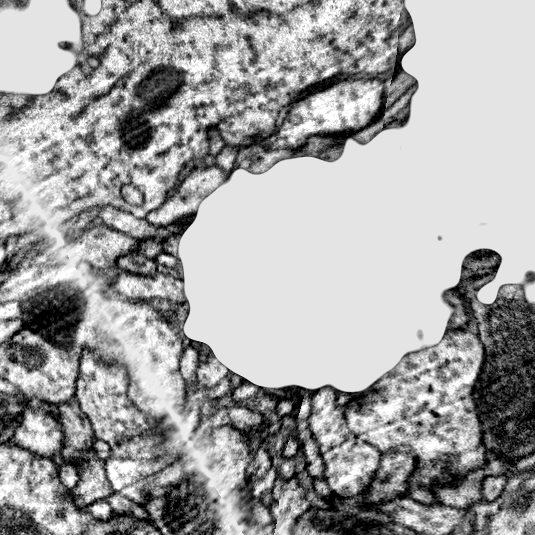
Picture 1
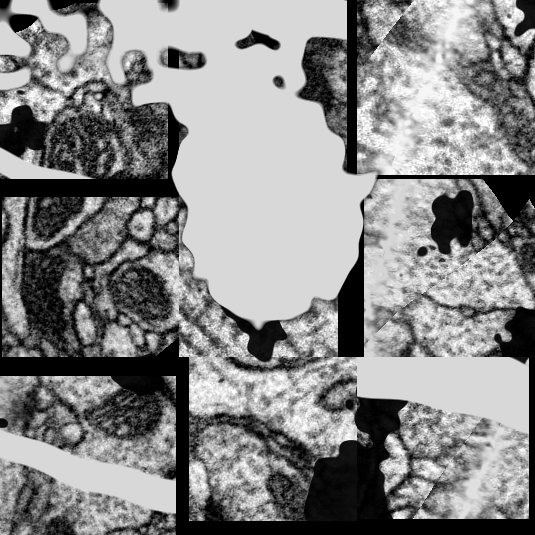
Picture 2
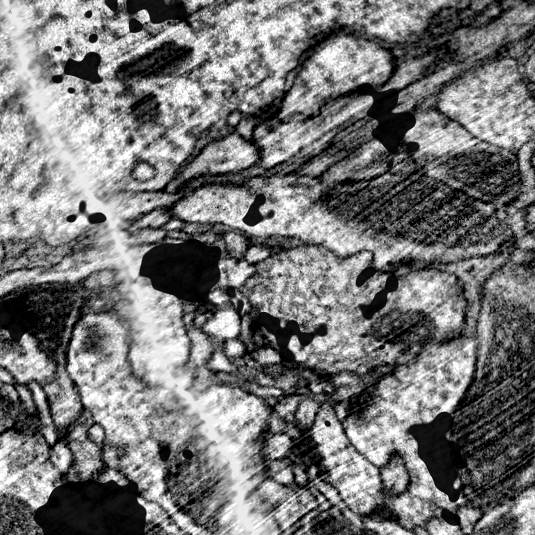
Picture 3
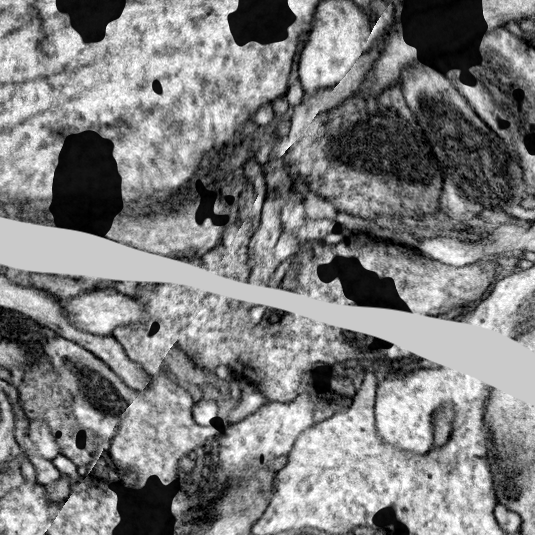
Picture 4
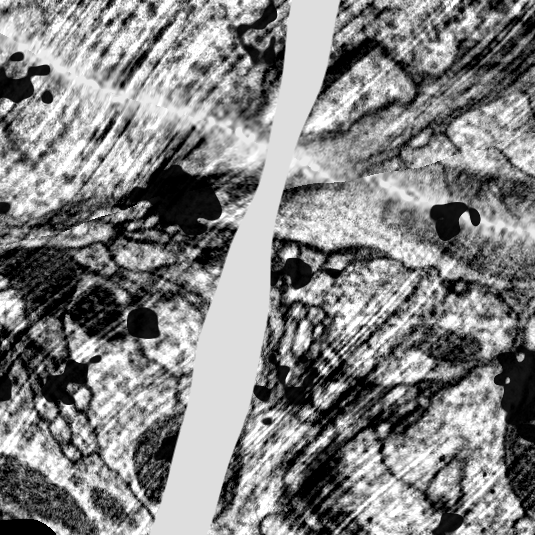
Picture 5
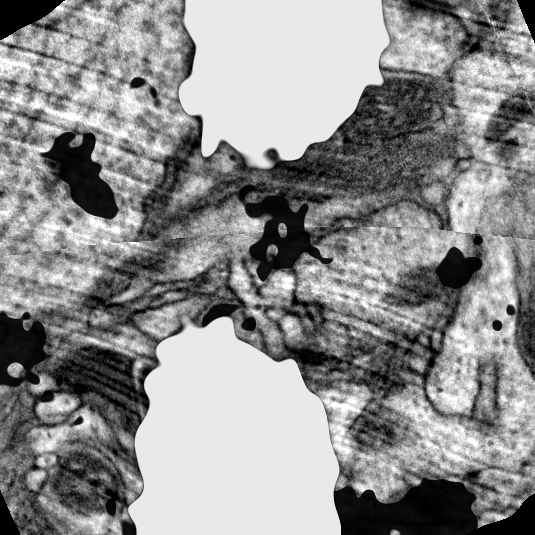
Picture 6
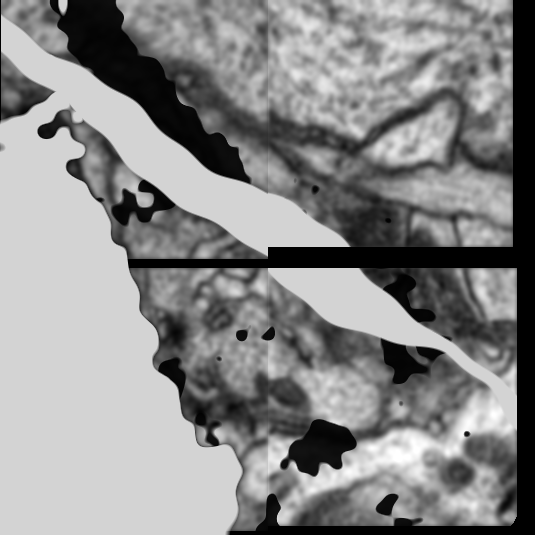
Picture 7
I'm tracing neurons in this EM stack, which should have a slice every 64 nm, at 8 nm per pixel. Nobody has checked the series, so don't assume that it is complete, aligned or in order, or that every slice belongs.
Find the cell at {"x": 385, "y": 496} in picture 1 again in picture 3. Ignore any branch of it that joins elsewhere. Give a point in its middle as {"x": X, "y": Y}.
{"x": 395, "y": 478}

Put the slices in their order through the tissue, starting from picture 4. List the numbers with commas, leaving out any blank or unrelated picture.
4, 2, 7, 6, 5, 3, 1

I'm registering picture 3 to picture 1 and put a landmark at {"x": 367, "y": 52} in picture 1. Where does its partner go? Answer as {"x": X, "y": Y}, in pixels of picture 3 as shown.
{"x": 376, "y": 11}

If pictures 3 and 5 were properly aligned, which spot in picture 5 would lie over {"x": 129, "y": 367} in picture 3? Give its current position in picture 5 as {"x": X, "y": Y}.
{"x": 128, "y": 340}

